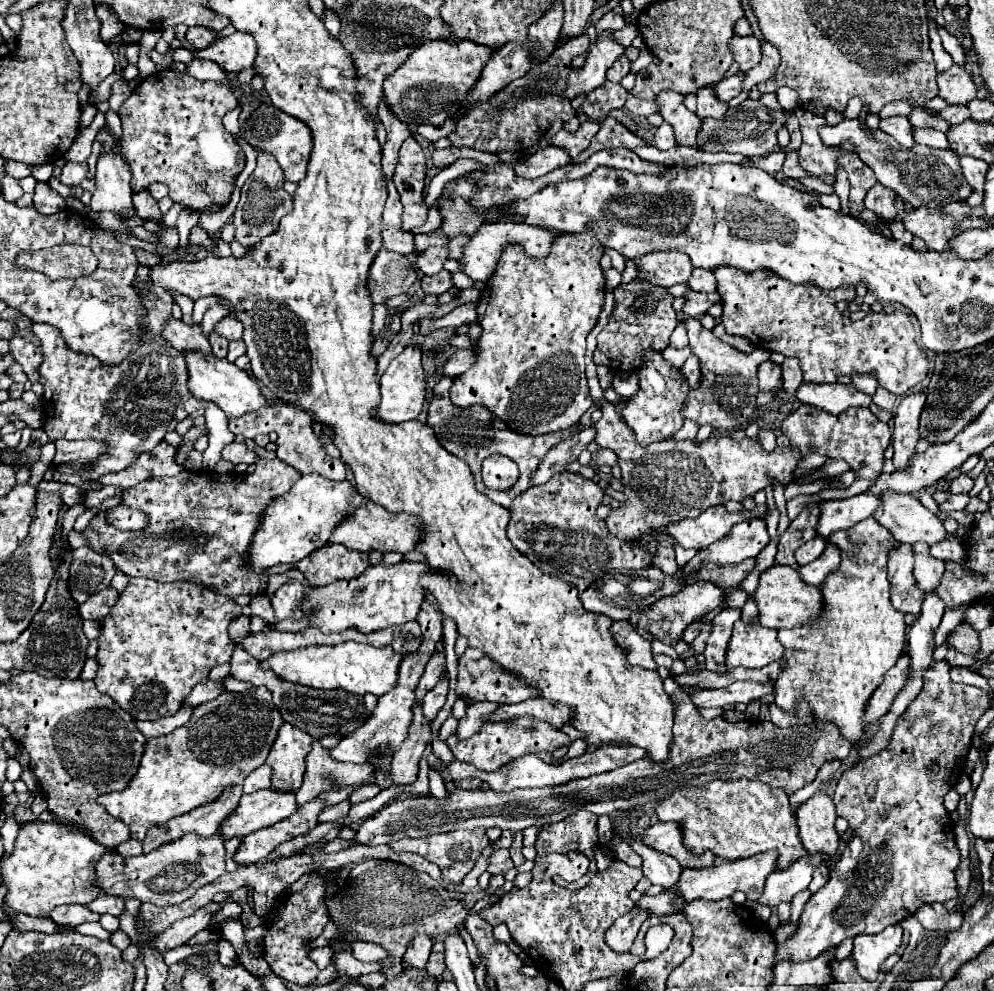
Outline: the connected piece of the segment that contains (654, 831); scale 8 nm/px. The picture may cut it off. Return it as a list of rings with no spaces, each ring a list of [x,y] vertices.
[[[655,822],[641,836],[647,846],[665,852],[679,860],[683,868],[710,868],[714,866],[715,856],[711,851],[695,855],[683,844],[683,828],[679,822]]]

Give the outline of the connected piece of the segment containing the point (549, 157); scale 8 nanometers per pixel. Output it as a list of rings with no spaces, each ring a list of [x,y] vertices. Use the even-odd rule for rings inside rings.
[[[545,146],[545,148],[539,148],[535,154],[531,154],[527,158],[527,164],[515,168],[515,172],[517,172],[517,176],[523,176],[523,178],[539,178],[569,162],[571,162],[571,156],[567,156],[567,152],[563,152],[563,148]]]

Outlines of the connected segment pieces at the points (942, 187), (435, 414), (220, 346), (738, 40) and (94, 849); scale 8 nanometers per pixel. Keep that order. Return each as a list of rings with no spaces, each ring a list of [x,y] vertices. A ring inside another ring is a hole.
[[[843,120],[839,126],[831,128],[825,126],[819,130],[823,144],[827,146],[841,146],[845,138],[853,140],[857,146],[859,158],[875,172],[877,182],[883,186],[889,186],[895,190],[905,202],[913,206],[943,206],[951,202],[965,200],[971,194],[971,186],[965,182],[961,166],[959,166],[959,156],[947,150],[933,150],[923,144],[915,144],[913,148],[903,148],[893,136],[887,136],[881,130],[875,130],[875,138],[867,138],[865,126],[859,120]]]
[[[443,376],[443,378],[437,382],[437,386],[433,388],[433,400],[431,400],[431,404],[429,404],[429,418],[427,418],[427,424],[433,426],[437,440],[441,442],[441,446],[443,446],[447,452],[451,452],[451,454],[463,458],[463,460],[469,464],[469,468],[471,468],[471,472],[473,472],[473,476],[475,476],[475,482],[477,482],[477,484],[475,484],[477,490],[483,492],[485,496],[489,496],[493,502],[503,504],[505,508],[509,508],[509,506],[511,506],[511,500],[515,500],[517,494],[525,492],[525,490],[531,486],[531,476],[533,476],[535,468],[539,468],[539,460],[543,460],[543,456],[545,456],[555,444],[559,444],[563,438],[571,438],[571,436],[575,436],[575,434],[579,434],[579,432],[581,432],[581,424],[575,424],[575,426],[571,426],[567,432],[559,432],[559,434],[557,434],[557,432],[553,432],[553,434],[543,434],[543,436],[519,434],[519,432],[515,432],[513,428],[507,428],[507,426],[503,424],[503,420],[495,418],[495,414],[493,414],[493,412],[487,412],[487,408],[483,408],[483,406],[459,408],[459,406],[455,406],[455,404],[451,404],[451,400],[449,400],[449,390],[451,390],[453,380],[455,380],[455,378],[451,378],[451,376]],[[491,454],[503,454],[503,456],[511,458],[511,460],[519,466],[521,476],[519,476],[519,482],[513,486],[513,490],[499,492],[499,490],[491,490],[491,488],[487,488],[487,486],[483,484],[483,478],[481,478],[481,464],[483,464],[483,460],[485,460],[487,456],[491,456]]]
[[[211,334],[209,336],[209,342],[211,342],[211,348],[213,348],[213,352],[215,352],[215,356],[217,358],[225,358],[227,356],[227,340],[223,340],[221,336],[215,336],[215,334]]]
[[[733,36],[729,46],[735,62],[741,66],[743,72],[755,68],[761,62],[761,42],[755,36]]]
[[[27,822],[21,826],[15,850],[1,860],[3,882],[9,886],[5,904],[15,912],[49,918],[49,912],[63,904],[89,904],[101,892],[95,884],[95,864],[103,858],[103,848],[85,834],[65,830],[57,822]]]

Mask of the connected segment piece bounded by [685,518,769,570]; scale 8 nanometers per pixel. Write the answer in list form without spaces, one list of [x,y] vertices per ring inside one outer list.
[[[743,520],[731,528],[723,540],[717,540],[707,550],[699,550],[693,560],[687,562],[685,570],[693,570],[699,562],[713,564],[737,564],[745,558],[757,558],[757,554],[769,544],[765,520]]]

